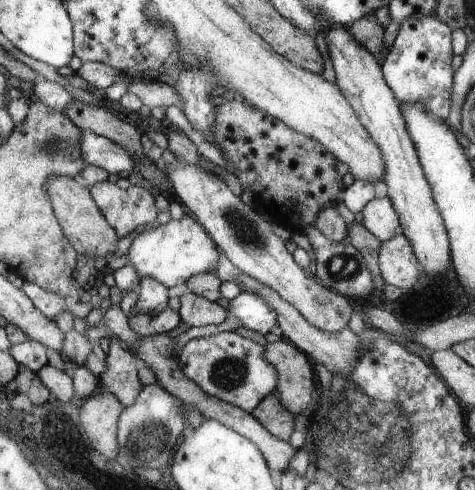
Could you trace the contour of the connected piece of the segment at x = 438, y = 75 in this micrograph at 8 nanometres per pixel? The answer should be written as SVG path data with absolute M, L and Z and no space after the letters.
M411 16L400 23L399 33L383 59L382 71L400 104L419 102L436 118L446 121L452 105L451 30L435 16Z

